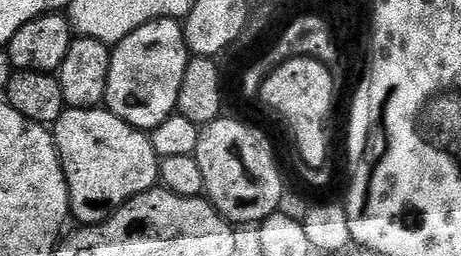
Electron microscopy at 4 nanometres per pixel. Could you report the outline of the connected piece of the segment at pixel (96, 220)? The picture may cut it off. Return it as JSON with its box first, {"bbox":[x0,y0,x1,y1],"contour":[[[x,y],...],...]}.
{"bbox":[52,107,160,226],"contour":[[[67,107],[60,115],[58,122],[52,127],[52,132],[54,135],[54,145],[58,149],[58,157],[62,160],[62,170],[66,176],[66,182],[68,183],[68,191],[70,192],[70,211],[73,220],[78,220],[78,223],[81,223],[83,226],[100,225],[103,221],[108,221],[110,216],[118,210],[121,205],[127,205],[127,203],[136,195],[147,193],[147,191],[155,188],[155,186],[159,184],[158,162],[160,159],[152,147],[149,136],[147,136],[143,130],[134,129],[128,123],[124,123],[124,119],[120,119],[116,114],[111,113],[110,110],[105,107],[99,107],[97,109],[71,109]]]}

